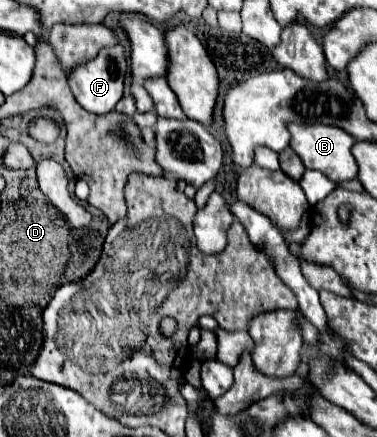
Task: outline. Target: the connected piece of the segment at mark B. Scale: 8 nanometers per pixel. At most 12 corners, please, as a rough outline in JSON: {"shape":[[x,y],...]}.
{"shape":[[289,123],[289,147],[335,183],[355,179],[355,139],[335,125]]}

